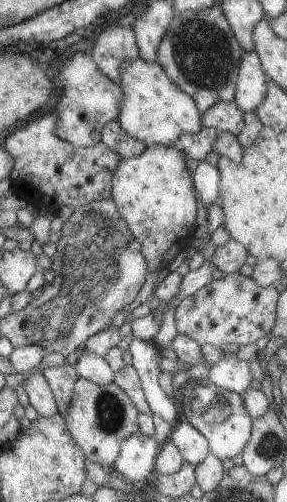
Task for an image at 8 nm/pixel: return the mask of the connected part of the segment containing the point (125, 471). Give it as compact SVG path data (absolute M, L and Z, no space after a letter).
M138 432L124 439L111 470L119 478L140 485L152 476L156 455L158 443Z

